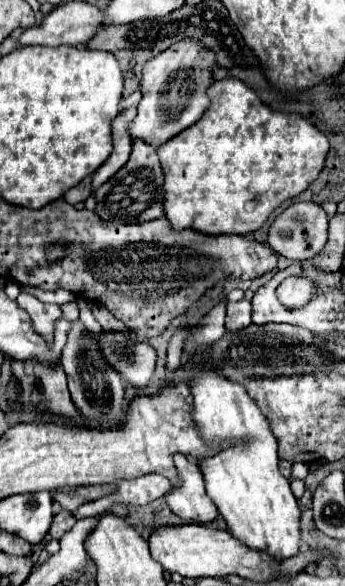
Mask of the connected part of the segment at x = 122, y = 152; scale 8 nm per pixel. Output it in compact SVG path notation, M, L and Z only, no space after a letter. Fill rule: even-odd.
M130 107L122 111L114 121L112 121L112 139L114 139L114 151L108 157L108 161L94 173L92 177L92 191L96 191L102 183L106 183L130 157L132 151L132 137L128 133L128 125L136 117L136 109Z

